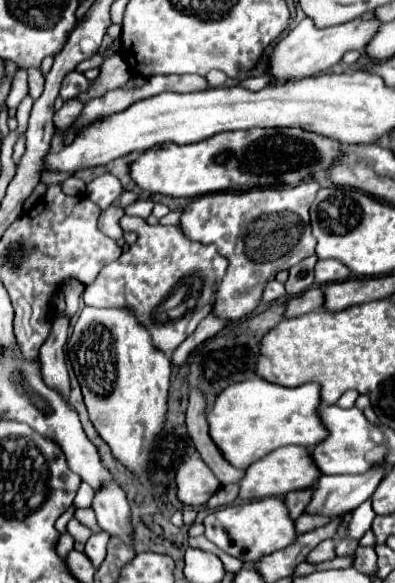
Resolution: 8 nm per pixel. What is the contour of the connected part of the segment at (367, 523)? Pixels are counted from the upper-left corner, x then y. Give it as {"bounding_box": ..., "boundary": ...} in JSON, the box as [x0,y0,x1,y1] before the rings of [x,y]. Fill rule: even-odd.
{"bounding_box":[347,502,375,540],"boundary":[[[363,502],[357,510],[351,512],[351,522],[347,526],[347,538],[359,540],[367,530],[371,530],[371,522],[375,518],[375,512],[371,508],[371,502]]]}

